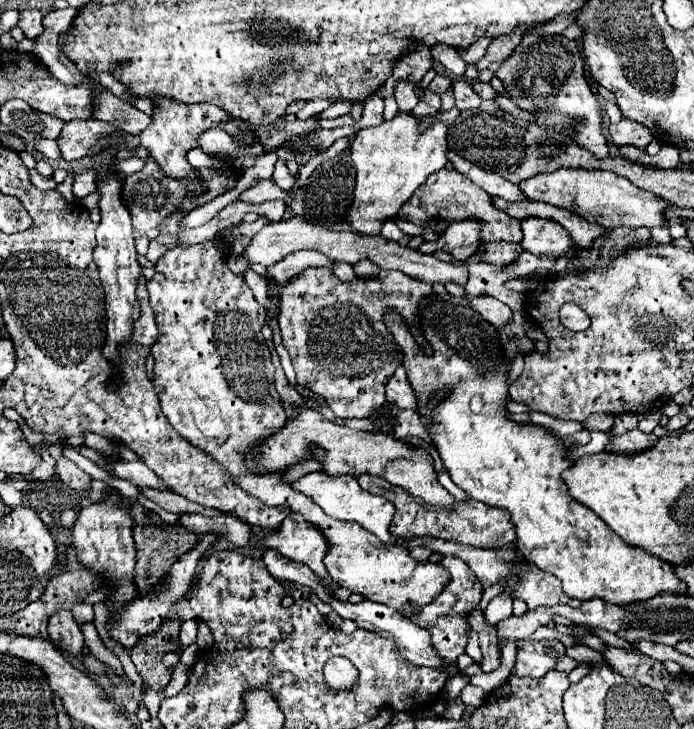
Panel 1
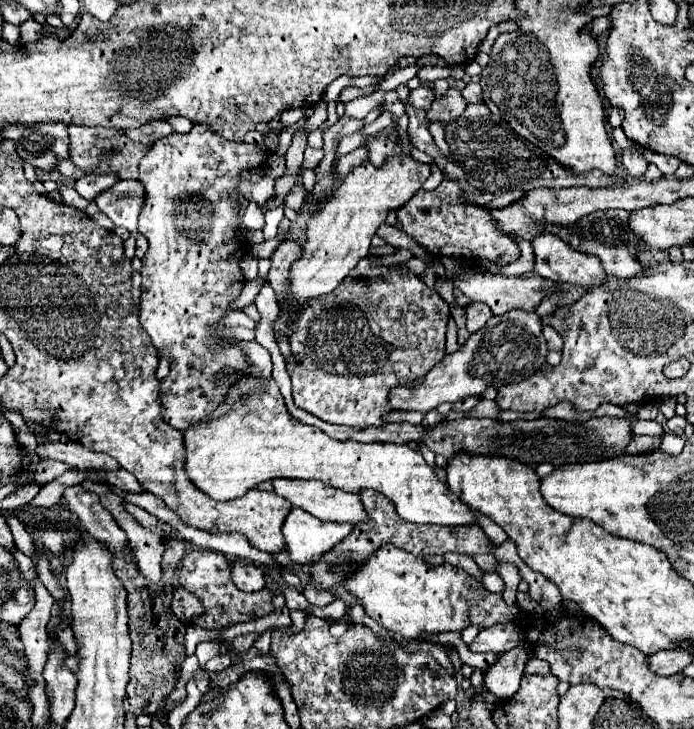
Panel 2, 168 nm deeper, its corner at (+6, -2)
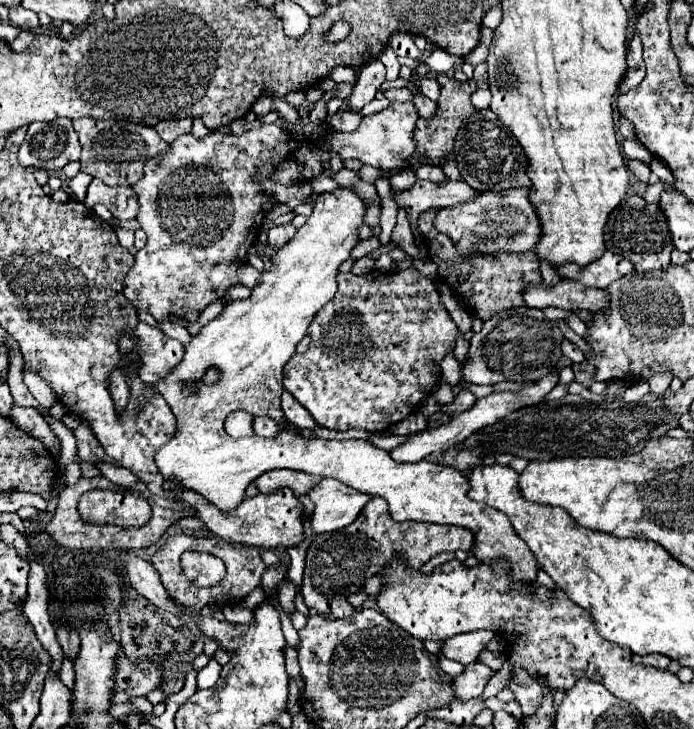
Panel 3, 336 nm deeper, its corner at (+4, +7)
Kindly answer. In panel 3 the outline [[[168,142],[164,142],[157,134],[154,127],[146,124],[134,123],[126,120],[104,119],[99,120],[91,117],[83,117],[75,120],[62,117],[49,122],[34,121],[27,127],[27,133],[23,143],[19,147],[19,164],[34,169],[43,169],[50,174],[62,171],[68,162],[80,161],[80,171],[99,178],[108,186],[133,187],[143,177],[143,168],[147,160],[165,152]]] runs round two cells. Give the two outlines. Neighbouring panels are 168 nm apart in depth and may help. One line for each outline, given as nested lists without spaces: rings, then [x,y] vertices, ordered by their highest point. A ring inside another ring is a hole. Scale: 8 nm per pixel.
[[[62,117],[49,122],[34,121],[27,127],[27,133],[23,143],[19,147],[19,164],[34,169],[43,169],[50,174],[62,171],[68,162],[80,161],[82,152],[73,122],[69,118]]]
[[[83,117],[72,120],[73,129],[81,143],[80,171],[99,178],[108,186],[133,187],[143,177],[147,160],[165,152],[168,142],[164,142],[154,127],[126,120]]]

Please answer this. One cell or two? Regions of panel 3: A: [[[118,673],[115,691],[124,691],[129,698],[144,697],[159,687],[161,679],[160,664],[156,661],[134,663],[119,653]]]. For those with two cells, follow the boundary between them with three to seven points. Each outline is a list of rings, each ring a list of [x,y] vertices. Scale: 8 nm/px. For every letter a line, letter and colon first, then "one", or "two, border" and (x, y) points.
A: one

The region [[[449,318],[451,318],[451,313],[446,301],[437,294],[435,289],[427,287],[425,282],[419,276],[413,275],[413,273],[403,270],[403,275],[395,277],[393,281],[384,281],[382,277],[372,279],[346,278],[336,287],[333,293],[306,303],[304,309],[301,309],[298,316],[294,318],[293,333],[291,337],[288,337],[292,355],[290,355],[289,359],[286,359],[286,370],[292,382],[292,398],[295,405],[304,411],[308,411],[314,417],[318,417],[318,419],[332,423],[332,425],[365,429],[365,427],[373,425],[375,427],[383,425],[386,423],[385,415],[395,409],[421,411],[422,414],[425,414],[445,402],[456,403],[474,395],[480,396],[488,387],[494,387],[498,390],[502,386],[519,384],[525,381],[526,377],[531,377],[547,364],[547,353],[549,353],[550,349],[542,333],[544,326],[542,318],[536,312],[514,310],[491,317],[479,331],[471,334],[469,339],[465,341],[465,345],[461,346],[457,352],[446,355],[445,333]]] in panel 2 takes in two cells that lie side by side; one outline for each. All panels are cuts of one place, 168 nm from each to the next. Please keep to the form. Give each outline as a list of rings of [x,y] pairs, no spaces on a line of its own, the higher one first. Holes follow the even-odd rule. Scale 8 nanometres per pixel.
[[[403,270],[403,275],[395,277],[393,281],[384,281],[382,277],[372,279],[346,278],[336,287],[333,293],[306,303],[304,309],[301,309],[298,316],[294,318],[293,333],[291,337],[288,337],[292,355],[290,355],[289,359],[286,359],[286,370],[292,382],[292,398],[295,405],[304,411],[308,411],[314,417],[318,417],[318,419],[332,423],[332,425],[348,426],[355,429],[383,425],[386,423],[385,415],[394,410],[388,401],[390,391],[398,386],[411,386],[416,382],[422,381],[425,374],[429,373],[434,365],[437,365],[442,358],[446,357],[445,333],[449,318],[451,318],[451,313],[446,301],[437,294],[435,289],[427,287],[425,282],[419,276],[413,275],[413,273]]]
[[[514,310],[489,318],[479,331],[472,333],[465,345],[450,355],[442,358],[434,365],[429,373],[425,374],[422,381],[411,386],[398,386],[389,394],[389,404],[392,409],[405,411],[421,411],[425,414],[445,402],[456,403],[468,397],[480,396],[488,387],[500,389],[502,386],[519,384],[531,377],[547,364],[547,353],[550,349],[542,333],[542,318],[536,312]]]

